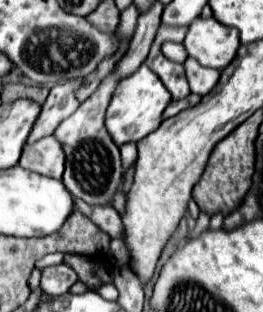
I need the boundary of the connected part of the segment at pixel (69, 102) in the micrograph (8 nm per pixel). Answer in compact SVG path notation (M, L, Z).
M67 80L63 84L55 84L43 104L43 110L39 114L39 120L35 122L35 128L31 130L31 138L27 142L35 142L43 136L49 136L61 120L71 116L75 108L79 106L79 100L75 92L83 86L83 80Z

